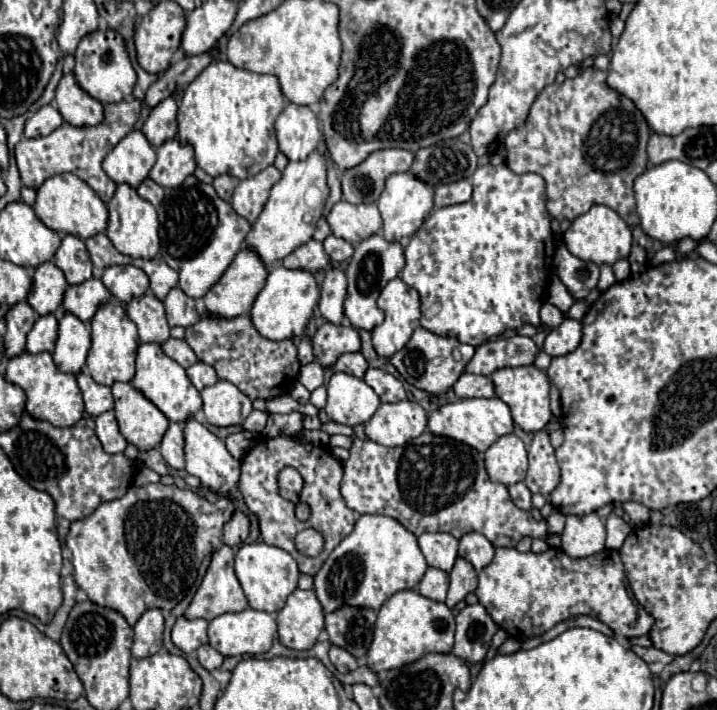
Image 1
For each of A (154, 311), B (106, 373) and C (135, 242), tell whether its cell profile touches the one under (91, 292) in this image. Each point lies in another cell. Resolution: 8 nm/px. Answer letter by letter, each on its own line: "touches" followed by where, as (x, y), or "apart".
A: apart
B: touches (96, 308)
C: apart

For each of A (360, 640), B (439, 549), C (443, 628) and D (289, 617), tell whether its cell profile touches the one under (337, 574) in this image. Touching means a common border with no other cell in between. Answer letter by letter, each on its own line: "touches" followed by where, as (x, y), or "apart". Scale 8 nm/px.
A: touches (352, 606)
B: touches (422, 552)
C: touches (394, 594)
D: touches (319, 600)

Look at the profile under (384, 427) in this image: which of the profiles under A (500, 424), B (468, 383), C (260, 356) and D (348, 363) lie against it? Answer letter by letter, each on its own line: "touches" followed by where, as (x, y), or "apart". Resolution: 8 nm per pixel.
A: touches (427, 420)
B: apart
C: apart
D: apart

